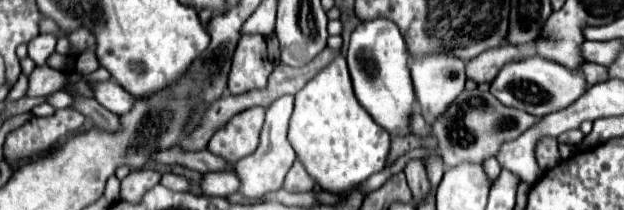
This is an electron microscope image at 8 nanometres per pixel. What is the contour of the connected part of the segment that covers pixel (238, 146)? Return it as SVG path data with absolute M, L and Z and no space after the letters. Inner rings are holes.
M254 106L236 114L226 128L220 128L208 142L208 148L228 162L238 162L240 158L252 154L258 148L258 138L264 122L264 108Z

